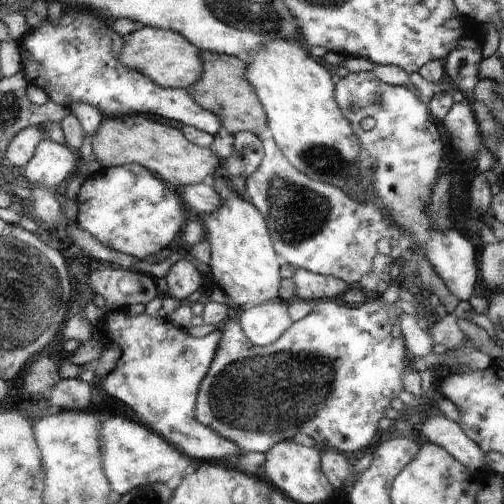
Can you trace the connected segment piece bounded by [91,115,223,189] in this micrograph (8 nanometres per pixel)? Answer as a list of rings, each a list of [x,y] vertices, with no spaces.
[[[144,115],[105,118],[91,138],[91,147],[93,156],[101,164],[102,169],[132,163],[139,164],[150,169],[150,172],[156,176],[162,175],[162,180],[176,189],[208,182],[223,162],[210,149],[199,147],[191,142],[181,130],[144,118]]]

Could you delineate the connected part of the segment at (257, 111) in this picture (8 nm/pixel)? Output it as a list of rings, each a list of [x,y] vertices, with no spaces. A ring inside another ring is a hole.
[[[209,50],[202,51],[200,57],[203,71],[192,86],[193,99],[203,109],[221,117],[224,130],[230,134],[246,131],[260,136],[268,127],[268,117],[264,105],[257,96],[256,89],[249,83],[248,77],[245,75],[248,64],[238,57]]]

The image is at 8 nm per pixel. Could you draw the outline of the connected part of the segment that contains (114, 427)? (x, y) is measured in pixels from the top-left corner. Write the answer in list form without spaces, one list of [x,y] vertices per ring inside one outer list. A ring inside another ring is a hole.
[[[126,415],[102,416],[99,439],[102,444],[103,468],[111,490],[121,496],[142,485],[164,484],[172,476],[184,474],[184,470],[193,462],[184,453],[174,450],[162,436],[126,419]]]

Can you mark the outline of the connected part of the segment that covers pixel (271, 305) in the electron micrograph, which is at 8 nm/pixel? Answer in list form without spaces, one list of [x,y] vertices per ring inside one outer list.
[[[280,299],[248,306],[240,316],[242,332],[248,340],[261,347],[276,342],[293,323],[288,307]]]

